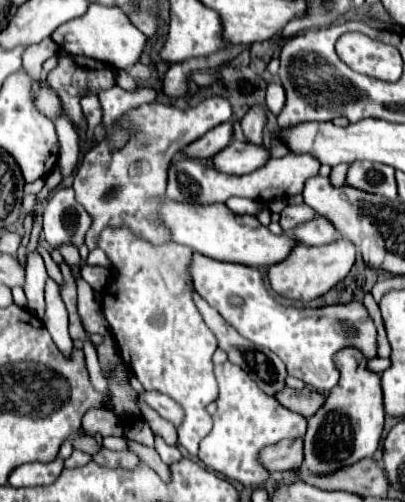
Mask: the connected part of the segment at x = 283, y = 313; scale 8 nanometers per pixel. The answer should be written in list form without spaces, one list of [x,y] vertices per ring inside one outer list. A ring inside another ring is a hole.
[[[198,252],[192,256],[188,272],[198,294],[202,294],[202,298],[206,298],[206,302],[210,302],[210,306],[214,306],[226,322],[254,344],[270,348],[286,364],[290,376],[304,380],[304,384],[322,394],[328,394],[338,384],[338,370],[332,362],[332,356],[338,350],[354,346],[362,350],[366,358],[376,356],[376,328],[362,302],[354,300],[350,304],[334,304],[318,310],[284,306],[268,290],[258,268],[212,260]],[[232,296],[242,298],[242,304],[232,306]]]

